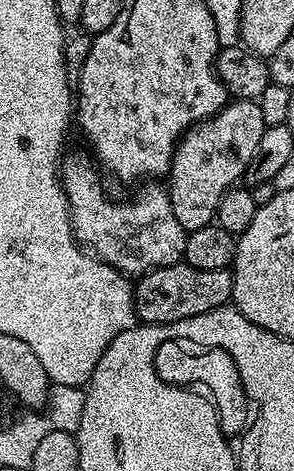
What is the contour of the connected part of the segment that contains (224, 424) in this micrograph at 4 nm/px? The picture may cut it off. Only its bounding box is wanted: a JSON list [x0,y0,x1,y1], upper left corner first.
[155,338,251,439]

